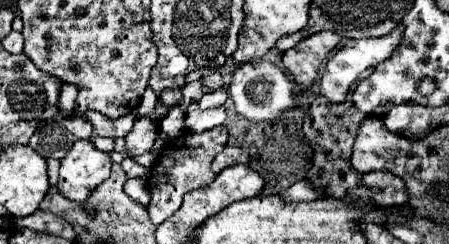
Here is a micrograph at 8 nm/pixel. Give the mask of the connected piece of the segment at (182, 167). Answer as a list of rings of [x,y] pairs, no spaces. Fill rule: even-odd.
[[[225,126],[211,128],[203,134],[183,132],[181,136],[177,136],[175,140],[165,144],[165,150],[157,158],[157,164],[151,168],[151,176],[147,180],[149,194],[151,194],[151,202],[147,208],[149,208],[149,216],[151,216],[153,224],[161,224],[169,216],[173,216],[173,212],[179,210],[181,200],[187,192],[205,188],[207,184],[211,184],[215,180],[211,162],[225,146],[227,146],[227,128]]]

